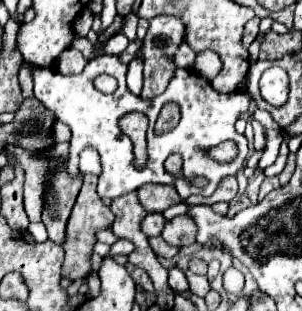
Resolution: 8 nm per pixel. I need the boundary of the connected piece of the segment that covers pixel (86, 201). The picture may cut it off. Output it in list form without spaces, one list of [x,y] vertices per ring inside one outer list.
[[[84,174],[84,184],[82,190],[76,198],[76,204],[72,208],[72,214],[68,218],[68,226],[66,226],[66,242],[64,242],[64,252],[66,252],[66,260],[62,266],[62,274],[68,276],[70,280],[76,278],[84,278],[92,272],[92,250],[96,244],[96,232],[98,232],[98,220],[106,220],[106,228],[112,226],[114,222],[114,214],[108,206],[104,206],[104,202],[98,198],[96,194],[96,184],[98,184],[98,176],[94,174]]]

